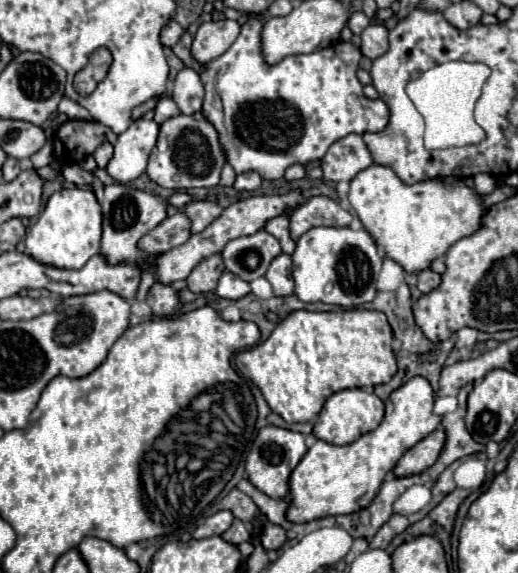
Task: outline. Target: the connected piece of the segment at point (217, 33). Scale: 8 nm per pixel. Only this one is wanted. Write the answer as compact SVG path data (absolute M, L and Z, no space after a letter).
M218 20L218 22L206 22L198 28L194 42L192 42L192 58L200 64L208 64L216 60L230 44L238 38L241 26L236 20Z

